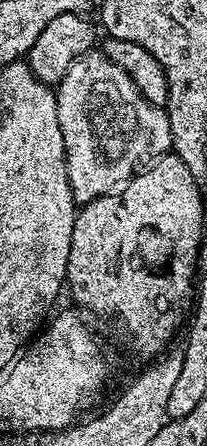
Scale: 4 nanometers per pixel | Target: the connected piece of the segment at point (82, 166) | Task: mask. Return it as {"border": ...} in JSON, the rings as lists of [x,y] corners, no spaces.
{"border":[[[103,51],[87,53],[75,61],[55,86],[54,96],[66,151],[66,175],[77,206],[113,192],[172,149],[167,112],[146,103],[126,71],[110,63]]]}

